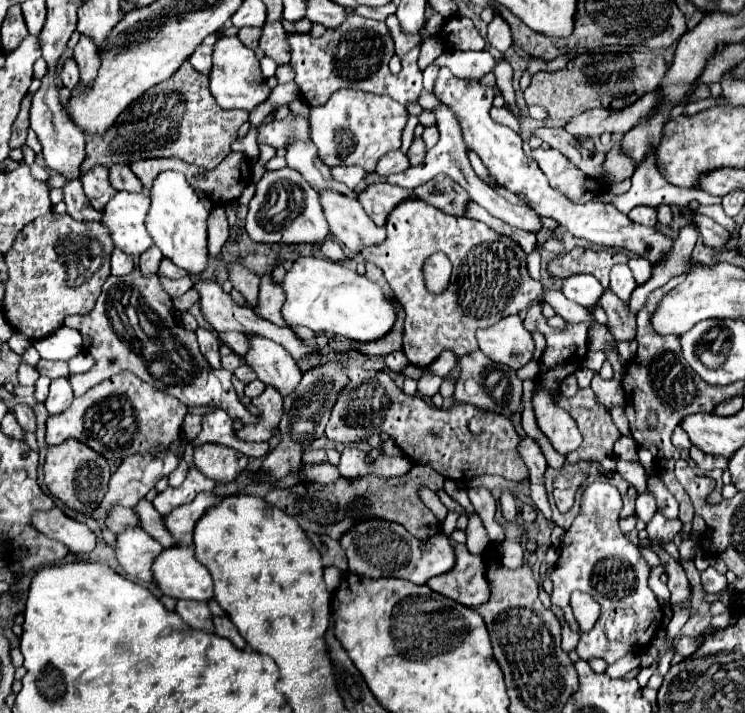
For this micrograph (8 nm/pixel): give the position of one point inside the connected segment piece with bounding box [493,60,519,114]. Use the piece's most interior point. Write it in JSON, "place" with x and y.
{"place":[504,73]}

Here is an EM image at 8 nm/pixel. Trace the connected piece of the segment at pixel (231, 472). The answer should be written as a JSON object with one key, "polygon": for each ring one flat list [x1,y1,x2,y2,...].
{"polygon":[[201,444,193,454,195,466,209,478,217,482,235,480,237,474,245,472,247,456,239,450,221,444]]}

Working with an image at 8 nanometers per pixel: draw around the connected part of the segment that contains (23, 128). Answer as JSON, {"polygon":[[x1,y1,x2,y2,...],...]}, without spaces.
{"polygon":[[25,94,23,102,21,102,19,116,17,116,15,122,13,122,13,132,11,132,11,140,9,140,9,146,11,146,11,148,19,148,19,146,25,144,27,128,29,128,29,108,31,108,31,98,33,98,33,94]]}

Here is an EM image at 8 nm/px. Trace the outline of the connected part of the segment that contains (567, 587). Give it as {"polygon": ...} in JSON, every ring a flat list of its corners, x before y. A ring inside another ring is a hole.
{"polygon":[[593,482,583,494,581,514,565,532,563,548,557,566,551,574,553,592,551,602,561,606,573,632,579,634,577,654,581,660,601,658,607,664,615,664,627,652,641,652,655,638,657,624,663,620,657,596,647,586,649,564,643,560,639,548,631,544,619,530,617,520,621,512,619,490,605,482],[573,590,591,594,601,604,601,616,589,632,581,632,575,616,571,614,569,596]]}

